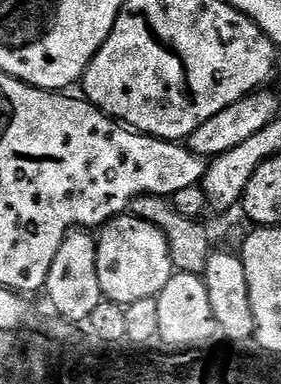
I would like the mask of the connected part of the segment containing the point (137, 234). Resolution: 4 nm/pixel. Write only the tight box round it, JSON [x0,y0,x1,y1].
[96,213,174,305]

